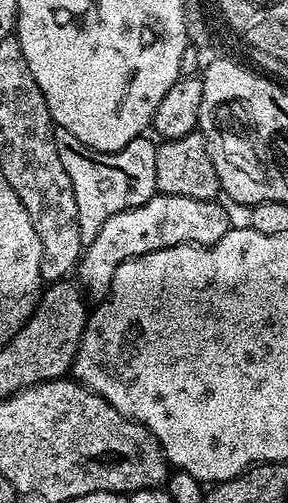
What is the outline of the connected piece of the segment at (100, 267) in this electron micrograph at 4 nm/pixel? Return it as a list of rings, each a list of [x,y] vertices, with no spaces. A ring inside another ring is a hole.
[[[158,193],[140,207],[112,215],[112,219],[100,227],[100,235],[96,235],[96,239],[92,239],[92,243],[83,248],[82,256],[78,259],[77,284],[91,302],[105,302],[110,296],[110,285],[122,261],[130,261],[133,257],[143,257],[152,251],[177,245],[215,245],[224,239],[230,229],[228,215],[217,199],[201,201]]]

